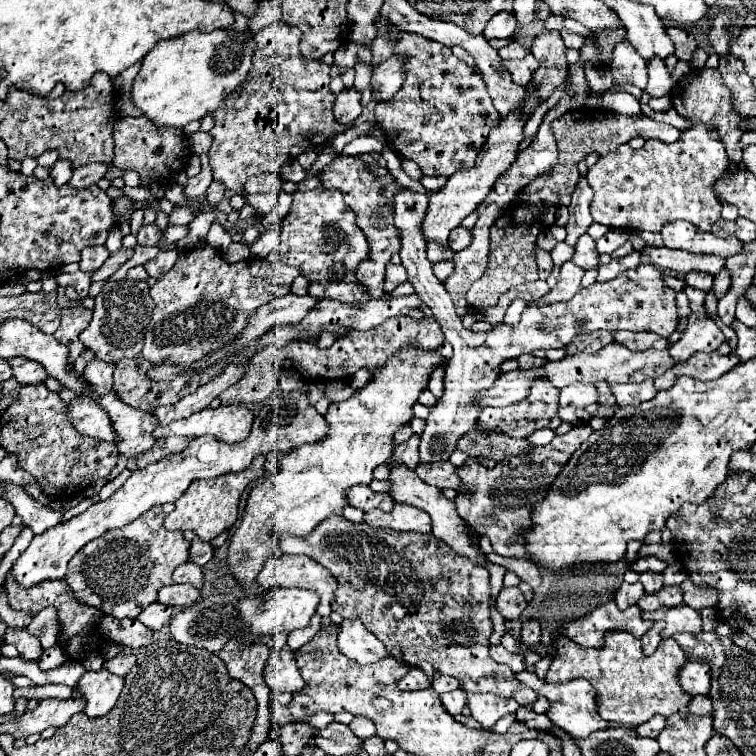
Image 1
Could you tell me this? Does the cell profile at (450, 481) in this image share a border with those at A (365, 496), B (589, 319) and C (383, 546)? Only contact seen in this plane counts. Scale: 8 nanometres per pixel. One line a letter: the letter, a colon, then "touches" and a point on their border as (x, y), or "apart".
A: apart
B: touches (434, 461)
C: apart

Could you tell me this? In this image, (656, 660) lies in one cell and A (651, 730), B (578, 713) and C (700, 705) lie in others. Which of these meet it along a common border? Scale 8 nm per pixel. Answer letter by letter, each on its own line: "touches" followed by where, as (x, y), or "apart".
A: touches (649, 719)
B: touches (593, 690)
C: touches (687, 704)

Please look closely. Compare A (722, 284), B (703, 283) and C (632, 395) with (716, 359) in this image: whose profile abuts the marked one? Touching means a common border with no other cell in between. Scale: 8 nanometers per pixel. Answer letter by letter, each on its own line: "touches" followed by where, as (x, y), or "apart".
A: apart
B: apart
C: touches (655, 384)

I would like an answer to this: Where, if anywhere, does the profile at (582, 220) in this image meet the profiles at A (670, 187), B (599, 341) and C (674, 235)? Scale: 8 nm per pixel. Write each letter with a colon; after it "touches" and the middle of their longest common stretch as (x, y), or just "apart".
A: touches (591, 199)
B: apart
C: apart

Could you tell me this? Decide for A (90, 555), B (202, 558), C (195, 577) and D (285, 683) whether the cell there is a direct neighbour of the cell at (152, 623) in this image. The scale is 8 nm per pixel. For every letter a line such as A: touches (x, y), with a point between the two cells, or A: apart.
A: touches (145, 607)
B: apart
C: apart
D: apart

